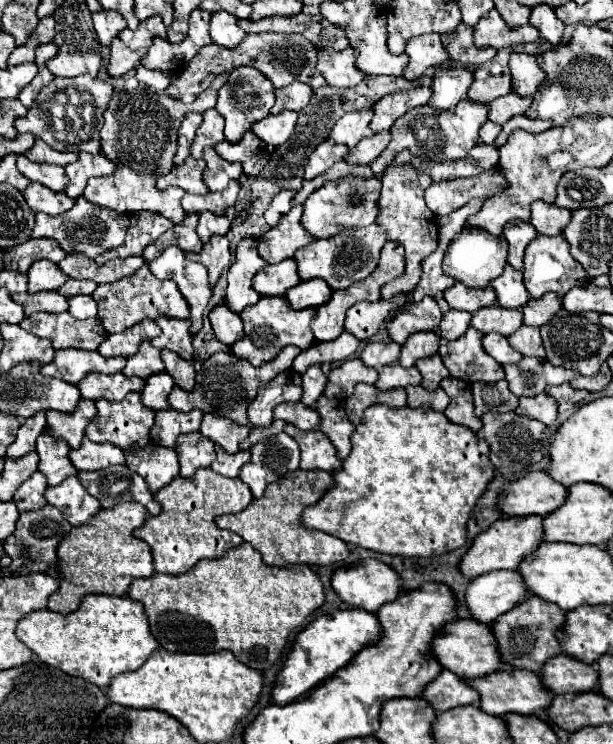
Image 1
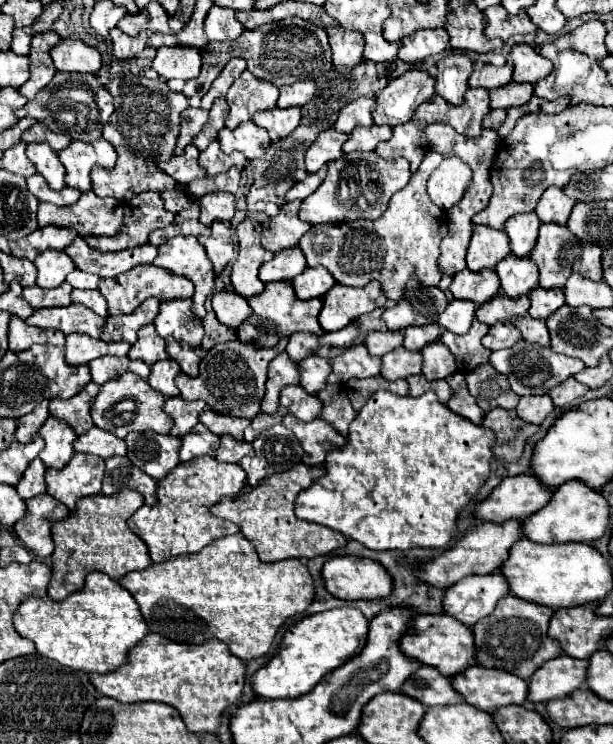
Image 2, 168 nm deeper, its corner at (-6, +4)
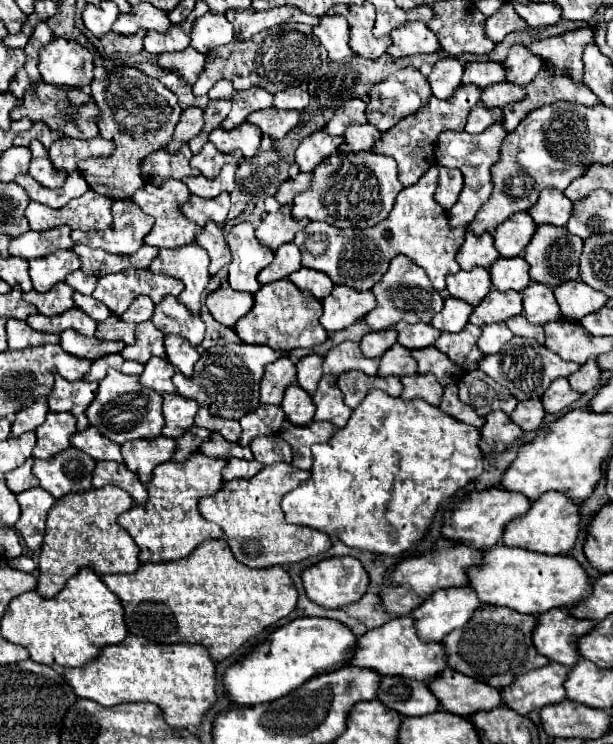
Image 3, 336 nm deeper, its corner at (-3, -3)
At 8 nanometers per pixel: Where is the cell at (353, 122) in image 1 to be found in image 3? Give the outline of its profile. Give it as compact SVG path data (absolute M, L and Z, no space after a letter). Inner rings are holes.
M352 100L346 102L342 108L336 110L332 120L326 124L326 132L332 136L342 136L350 124L364 124L366 122L366 100Z

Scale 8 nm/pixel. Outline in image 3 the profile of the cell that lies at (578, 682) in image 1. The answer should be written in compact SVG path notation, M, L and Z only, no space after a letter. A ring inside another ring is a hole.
M556 662L546 664L540 670L530 670L528 674L520 674L512 686L502 690L504 704L514 712L526 716L534 710L540 710L546 704L556 704L566 700L564 682L568 678L568 668Z

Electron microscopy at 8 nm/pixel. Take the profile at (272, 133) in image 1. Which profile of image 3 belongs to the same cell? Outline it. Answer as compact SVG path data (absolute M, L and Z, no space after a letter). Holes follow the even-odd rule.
M258 110L248 116L248 122L258 126L264 136L270 136L272 140L282 140L290 130L296 128L300 118L300 112L296 110Z

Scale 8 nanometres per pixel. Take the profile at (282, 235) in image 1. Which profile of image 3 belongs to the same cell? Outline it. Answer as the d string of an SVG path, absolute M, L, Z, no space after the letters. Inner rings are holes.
M282 206L274 214L266 214L262 224L256 228L256 238L260 244L268 246L272 252L276 252L282 244L292 242L294 236L304 230L308 220L296 222L290 214L290 206Z

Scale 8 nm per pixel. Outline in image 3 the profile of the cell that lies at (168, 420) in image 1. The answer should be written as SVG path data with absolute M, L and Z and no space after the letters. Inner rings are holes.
M164 394L162 414L166 424L162 434L168 438L180 438L188 428L194 426L194 416L198 408L198 402L182 398L180 394Z

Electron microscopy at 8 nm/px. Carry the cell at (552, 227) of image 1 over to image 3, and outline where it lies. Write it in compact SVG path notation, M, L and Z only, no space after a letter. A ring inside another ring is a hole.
M544 188L540 192L538 202L528 210L536 224L552 224L552 226L566 226L572 212L572 202L554 188Z

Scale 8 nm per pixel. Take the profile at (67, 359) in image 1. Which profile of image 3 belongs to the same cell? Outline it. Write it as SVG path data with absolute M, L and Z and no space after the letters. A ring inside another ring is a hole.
M64 330L60 334L60 346L76 356L76 358L86 358L86 360L96 360L108 354L118 354L126 344L124 342L106 342L98 338L86 338L74 330Z

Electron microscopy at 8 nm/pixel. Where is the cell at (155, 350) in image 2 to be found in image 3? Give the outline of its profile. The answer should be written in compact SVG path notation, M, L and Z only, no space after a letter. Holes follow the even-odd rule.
M144 322L136 326L136 344L126 346L120 352L126 360L136 360L136 362L148 362L152 356L166 358L164 354L164 334L156 330L152 322Z

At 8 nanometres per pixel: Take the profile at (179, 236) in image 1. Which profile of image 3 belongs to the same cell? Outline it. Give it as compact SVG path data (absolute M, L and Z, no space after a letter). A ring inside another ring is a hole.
M166 182L162 186L152 186L146 184L142 190L138 190L132 200L150 216L156 218L154 228L150 230L148 238L144 238L144 242L148 246L156 246L156 248L180 248L184 244L194 242L196 234L200 232L200 226L196 226L194 222L188 222L188 218L184 218L184 214L180 214L180 206L184 202L188 202L190 198L190 190L184 186L184 182Z

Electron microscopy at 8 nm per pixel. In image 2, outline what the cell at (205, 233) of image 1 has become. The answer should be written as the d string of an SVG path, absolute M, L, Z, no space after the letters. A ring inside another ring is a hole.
M205 193L201 197L201 223L211 225L215 219L231 221L235 215L235 197L231 193Z

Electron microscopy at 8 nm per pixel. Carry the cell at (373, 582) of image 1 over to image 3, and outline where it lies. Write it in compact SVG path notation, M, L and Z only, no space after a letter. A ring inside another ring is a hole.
M342 556L342 558L328 558L318 562L316 566L310 566L302 572L302 582L306 588L306 594L312 602L324 606L324 608L344 608L352 602L358 602L368 586L370 586L370 578L368 572L364 570L364 566L360 564L360 560L352 558L352 556Z

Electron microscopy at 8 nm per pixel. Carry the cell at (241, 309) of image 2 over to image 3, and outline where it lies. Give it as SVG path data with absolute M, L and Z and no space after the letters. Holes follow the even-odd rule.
M218 288L206 298L206 306L216 322L222 326L234 328L236 322L250 312L252 308L252 294L236 292L232 288Z

